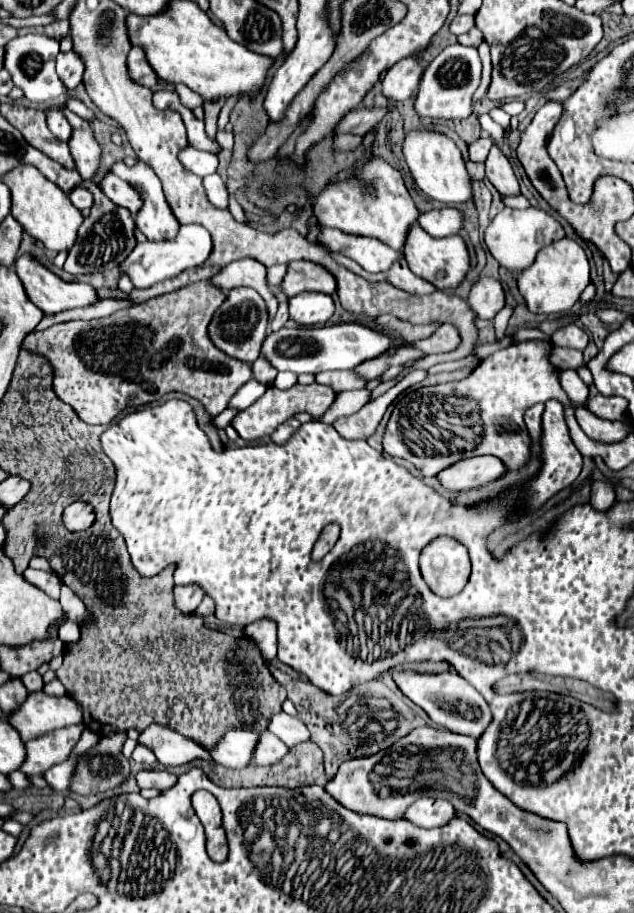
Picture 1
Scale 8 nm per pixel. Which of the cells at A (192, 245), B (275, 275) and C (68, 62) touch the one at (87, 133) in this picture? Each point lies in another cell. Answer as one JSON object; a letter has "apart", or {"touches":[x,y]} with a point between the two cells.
{"A":"apart","B":"apart","C":"apart"}

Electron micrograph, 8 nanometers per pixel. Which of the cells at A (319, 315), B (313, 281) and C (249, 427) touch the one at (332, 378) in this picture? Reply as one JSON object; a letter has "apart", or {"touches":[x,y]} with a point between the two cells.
{"A":"apart","B":"apart","C":{"touches":[326,385]}}

